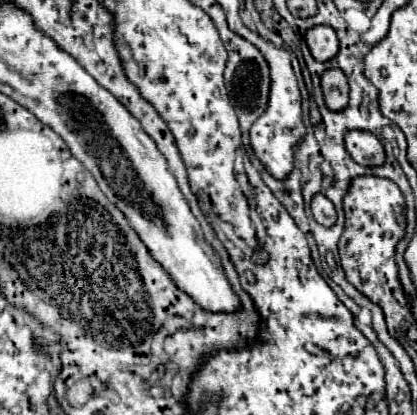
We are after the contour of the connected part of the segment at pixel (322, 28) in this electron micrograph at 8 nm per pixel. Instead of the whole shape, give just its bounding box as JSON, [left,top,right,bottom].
[305,25,339,61]

